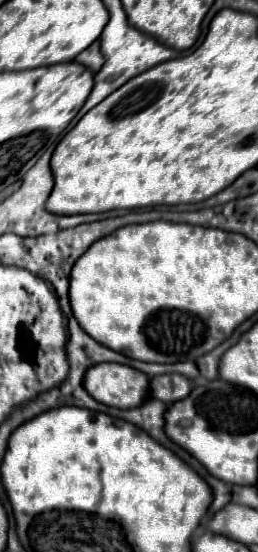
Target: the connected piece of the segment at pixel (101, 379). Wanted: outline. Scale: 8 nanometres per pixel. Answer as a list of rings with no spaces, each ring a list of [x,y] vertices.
[[[100,363],[88,369],[84,385],[108,407],[132,409],[148,399],[148,375],[120,363]]]

